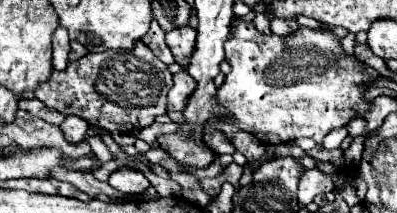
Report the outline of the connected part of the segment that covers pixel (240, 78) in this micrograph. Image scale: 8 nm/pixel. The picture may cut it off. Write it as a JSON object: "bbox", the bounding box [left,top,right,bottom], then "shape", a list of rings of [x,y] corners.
{"bbox":[209,23,373,145],"shape":[[[233,23],[224,50],[231,72],[225,77],[225,83],[217,89],[215,99],[229,115],[215,117],[209,123],[233,125],[241,131],[251,133],[265,145],[281,145],[299,137],[311,137],[315,143],[323,143],[323,137],[329,131],[345,127],[355,117],[365,117],[365,111],[369,109],[369,101],[363,101],[363,85],[371,83],[373,79],[361,73],[365,65],[359,59],[347,57],[341,51],[339,39],[333,33],[301,27],[299,33],[281,39],[277,35],[261,35],[253,23]]]}

